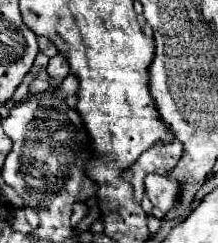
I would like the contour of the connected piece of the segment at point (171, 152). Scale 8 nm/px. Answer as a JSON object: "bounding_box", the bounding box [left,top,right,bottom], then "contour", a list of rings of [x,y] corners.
{"bounding_box":[123,140,183,204],"contour":[[[171,140],[171,142],[157,142],[153,144],[153,148],[149,148],[147,152],[143,152],[135,164],[131,164],[125,172],[123,172],[123,178],[127,182],[131,182],[131,186],[135,188],[133,194],[135,194],[135,200],[141,204],[143,196],[145,196],[145,190],[143,190],[143,178],[145,174],[149,172],[157,172],[157,174],[169,174],[171,168],[177,164],[177,160],[181,158],[181,152],[183,152],[183,146],[179,140]]]}

